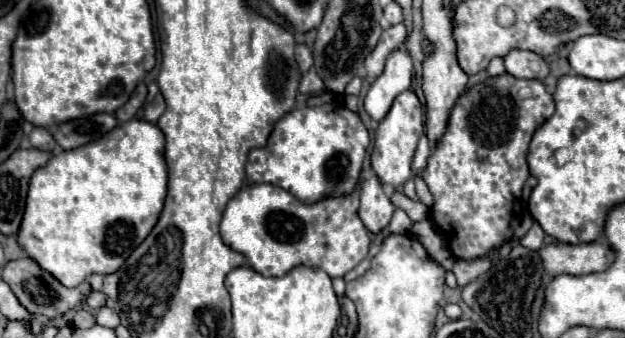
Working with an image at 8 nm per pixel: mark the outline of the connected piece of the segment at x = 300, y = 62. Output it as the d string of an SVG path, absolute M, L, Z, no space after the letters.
M297 45L295 47L295 61L297 61L297 69L303 73L307 73L313 65L313 55L311 55L311 49L305 47L305 45Z

